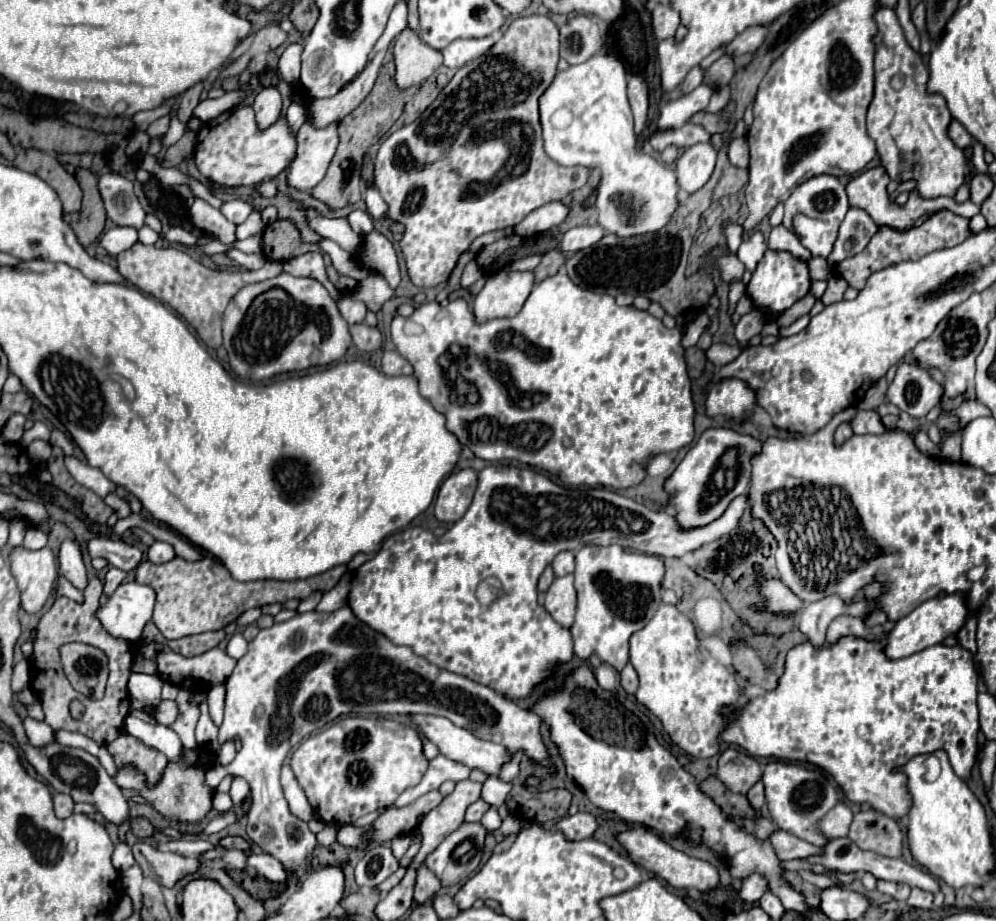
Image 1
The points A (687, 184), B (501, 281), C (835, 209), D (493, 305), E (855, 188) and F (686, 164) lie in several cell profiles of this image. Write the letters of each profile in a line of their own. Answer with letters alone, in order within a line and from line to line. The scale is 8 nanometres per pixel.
A F
B D
C
E

